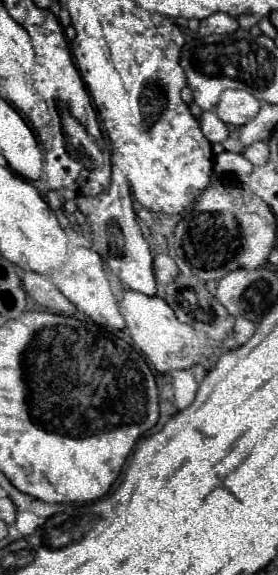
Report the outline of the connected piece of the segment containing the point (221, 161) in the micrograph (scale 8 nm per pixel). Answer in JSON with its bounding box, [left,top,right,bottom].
[213,151,253,177]

